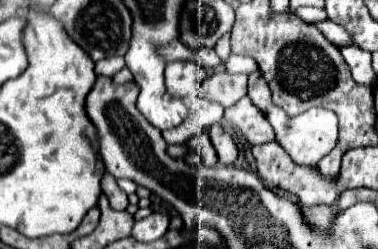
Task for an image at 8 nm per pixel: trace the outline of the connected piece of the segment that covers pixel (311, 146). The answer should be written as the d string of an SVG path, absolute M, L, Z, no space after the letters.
M253 72L249 76L249 98L259 106L263 108L269 124L275 128L275 140L283 146L283 150L291 156L291 160L295 164L301 164L301 166L315 166L323 156L327 156L333 146L337 144L337 116L331 112L331 110L325 110L325 108L311 108L299 116L287 116L281 108L273 106L271 102L271 92L269 92L269 86L267 82L261 78L261 72Z

